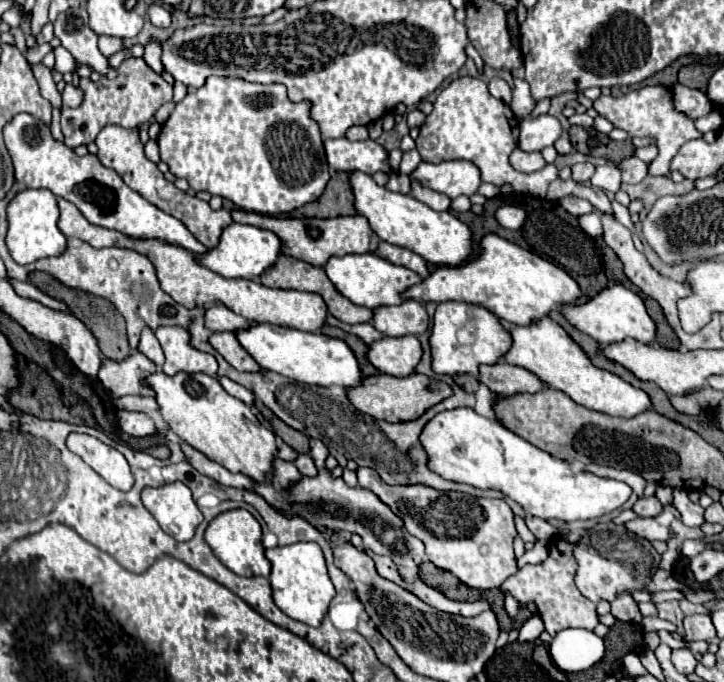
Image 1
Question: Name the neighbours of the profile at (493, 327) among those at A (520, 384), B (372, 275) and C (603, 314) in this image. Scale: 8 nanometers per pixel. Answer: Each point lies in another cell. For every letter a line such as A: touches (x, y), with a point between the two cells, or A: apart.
A: touches (487, 364)
B: apart
C: apart

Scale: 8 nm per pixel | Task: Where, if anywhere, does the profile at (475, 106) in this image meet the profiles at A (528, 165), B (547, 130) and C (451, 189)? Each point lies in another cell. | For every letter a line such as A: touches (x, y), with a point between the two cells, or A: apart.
A: touches (522, 171)
B: touches (519, 133)
C: touches (458, 159)

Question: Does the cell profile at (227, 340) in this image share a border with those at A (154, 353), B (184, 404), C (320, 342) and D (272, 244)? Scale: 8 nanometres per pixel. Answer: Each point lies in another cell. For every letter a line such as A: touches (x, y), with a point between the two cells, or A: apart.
A: apart
B: apart
C: touches (248, 351)
D: apart

